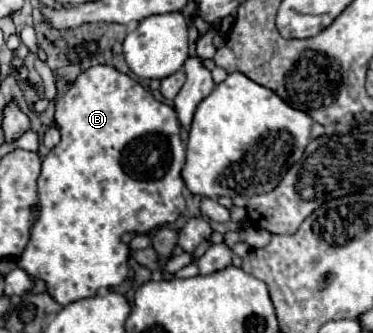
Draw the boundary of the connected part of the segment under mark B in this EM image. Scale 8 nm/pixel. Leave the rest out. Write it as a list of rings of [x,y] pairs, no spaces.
[[[97,64],[97,66],[91,66],[85,72],[81,72],[71,82],[71,86],[63,92],[63,96],[55,100],[55,124],[61,130],[61,142],[43,158],[41,176],[37,180],[37,186],[39,186],[39,220],[35,222],[33,232],[31,232],[31,240],[29,240],[29,244],[27,244],[23,256],[19,258],[17,264],[23,270],[27,270],[31,276],[41,278],[47,284],[47,292],[51,294],[51,298],[57,304],[67,306],[75,300],[95,296],[99,288],[113,288],[113,286],[119,286],[125,280],[127,258],[129,258],[129,246],[121,244],[121,236],[125,232],[149,234],[153,230],[159,230],[165,224],[173,224],[183,214],[183,210],[185,210],[185,200],[183,200],[185,184],[181,180],[181,168],[183,168],[183,162],[185,162],[185,146],[179,138],[181,126],[179,126],[175,110],[171,106],[155,100],[153,94],[147,88],[143,88],[137,80],[133,80],[131,76],[127,76],[127,74],[115,70],[113,66],[107,66],[107,64]]]

